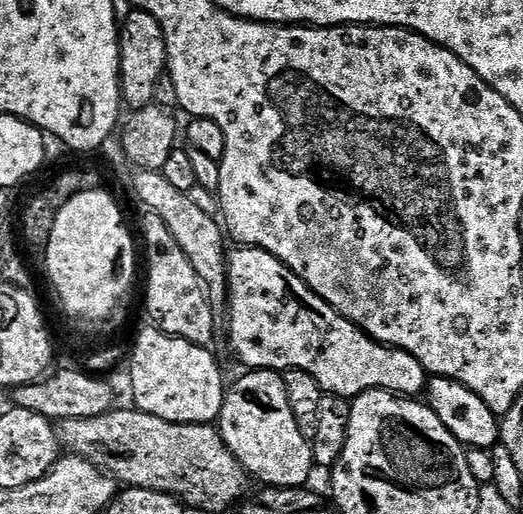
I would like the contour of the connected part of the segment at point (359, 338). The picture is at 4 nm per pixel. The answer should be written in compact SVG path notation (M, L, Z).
M245 246L235 247L235 252L229 253L226 262L226 282L228 285L228 309L230 308L230 348L238 355L238 360L243 364L243 369L257 370L260 368L269 368L272 372L286 373L290 369L296 371L306 371L319 384L323 393L330 392L334 398L353 398L364 394L365 392L392 392L407 398L418 398L425 393L428 383L428 373L426 367L416 358L412 358L412 354L408 354L399 348L392 348L371 338L369 334L357 328L351 320L346 320L332 306L328 306L328 302L324 302L324 298L320 298L315 294L309 286L303 282L296 274L292 274L292 270L288 270L288 266L284 266L284 262L280 262L272 254L268 254L263 248L247 248Z

